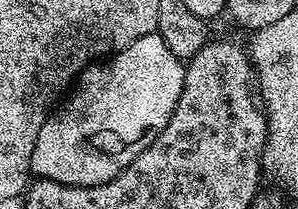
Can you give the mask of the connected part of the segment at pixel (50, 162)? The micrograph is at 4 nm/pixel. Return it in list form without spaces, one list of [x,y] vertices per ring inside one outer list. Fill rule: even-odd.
[[[157,32],[133,40],[133,44],[121,48],[106,60],[91,63],[77,75],[70,91],[71,99],[48,116],[41,132],[37,132],[37,144],[31,157],[32,175],[36,179],[48,178],[62,186],[96,186],[113,180],[167,127],[173,108],[177,108],[177,100],[181,100],[184,84],[184,59],[173,56]]]

